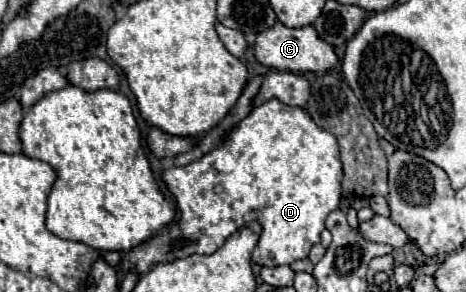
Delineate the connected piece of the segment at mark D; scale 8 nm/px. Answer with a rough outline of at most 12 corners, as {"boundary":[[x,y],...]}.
{"boundary":[[254,107],[166,169],[180,217],[122,273],[212,255],[262,227],[252,263],[306,259],[338,209],[336,139],[306,109]]}

